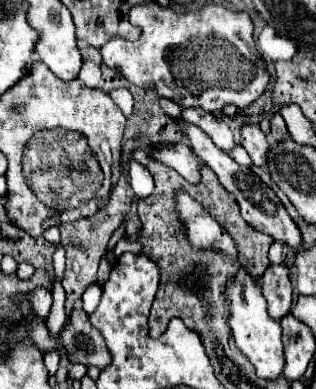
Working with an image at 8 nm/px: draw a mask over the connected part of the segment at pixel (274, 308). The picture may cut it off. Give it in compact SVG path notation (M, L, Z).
M270 264L262 274L262 294L268 302L268 312L280 320L290 312L292 306L292 282L288 274L288 266Z

